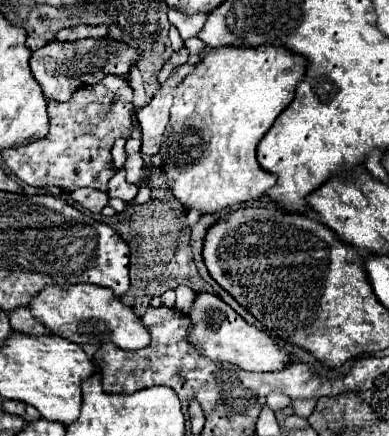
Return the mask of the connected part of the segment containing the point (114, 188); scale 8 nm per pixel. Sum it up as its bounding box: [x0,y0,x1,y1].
[108,170,138,202]

